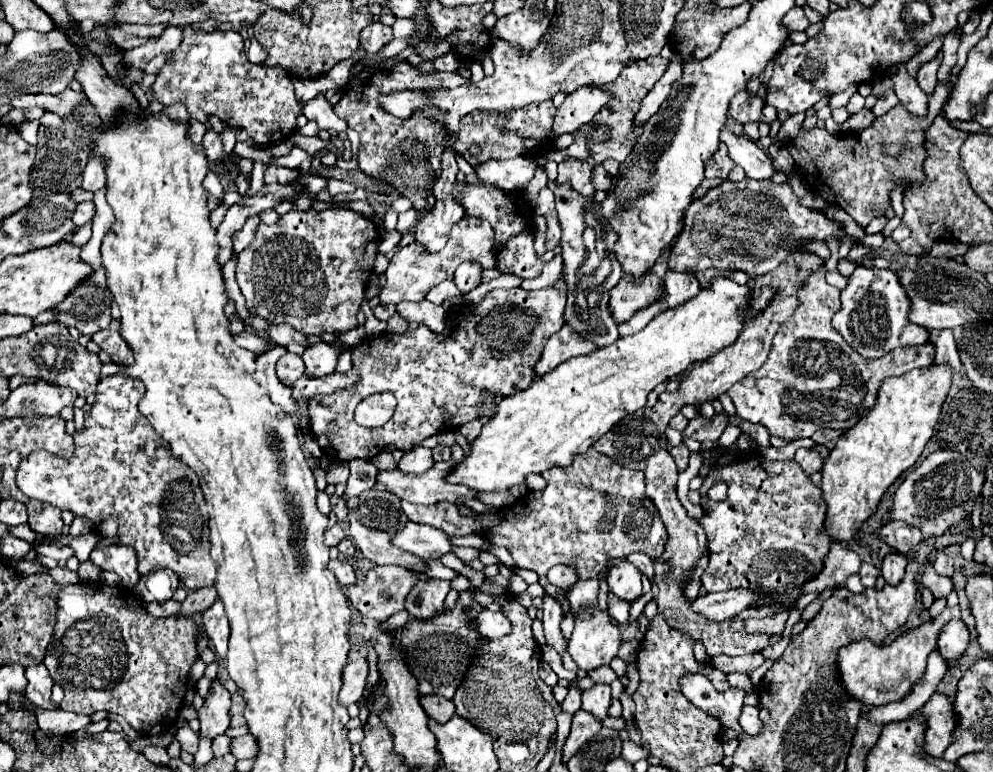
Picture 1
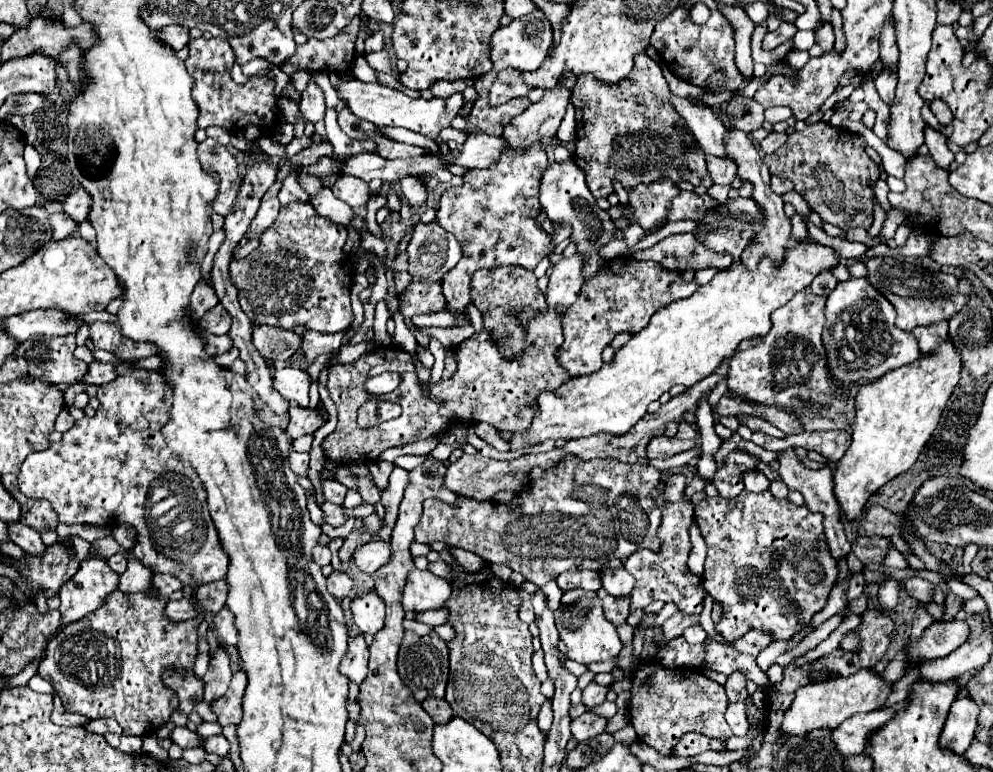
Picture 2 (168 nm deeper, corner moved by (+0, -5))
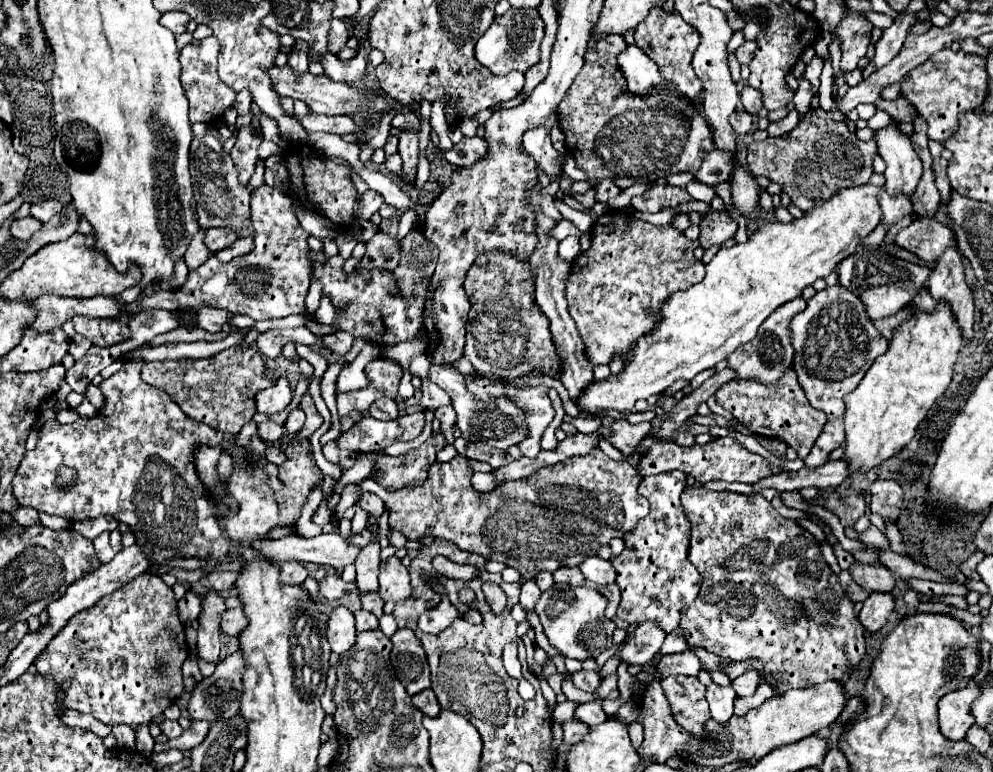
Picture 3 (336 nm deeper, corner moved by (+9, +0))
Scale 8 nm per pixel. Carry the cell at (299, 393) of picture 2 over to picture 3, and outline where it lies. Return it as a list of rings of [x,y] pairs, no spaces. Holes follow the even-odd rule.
[[[278,379],[272,389],[264,389],[256,395],[256,409],[264,415],[280,413],[284,407],[288,407],[292,401],[292,391],[288,387],[286,379]]]

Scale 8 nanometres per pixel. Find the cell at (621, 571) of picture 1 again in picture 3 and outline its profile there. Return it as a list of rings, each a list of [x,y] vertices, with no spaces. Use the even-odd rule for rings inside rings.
[[[598,555],[586,557],[586,559],[578,565],[578,569],[582,571],[582,575],[584,575],[588,581],[592,581],[592,583],[596,583],[596,585],[608,585],[608,583],[614,583],[614,579],[616,579],[616,571],[612,569],[612,563],[600,559]]]

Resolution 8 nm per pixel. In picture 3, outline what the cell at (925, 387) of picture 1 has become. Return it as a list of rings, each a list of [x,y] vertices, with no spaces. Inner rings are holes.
[[[936,303],[934,311],[930,313],[916,311],[910,321],[904,321],[894,329],[888,351],[874,361],[860,385],[848,393],[848,397],[844,397],[844,459],[850,461],[852,473],[866,473],[912,441],[918,423],[926,417],[934,399],[948,389],[960,347],[962,333],[950,305],[946,303]]]

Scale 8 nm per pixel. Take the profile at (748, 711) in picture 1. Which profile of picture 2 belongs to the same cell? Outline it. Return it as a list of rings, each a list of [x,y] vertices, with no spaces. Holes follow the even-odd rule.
[[[737,702],[737,704],[729,704],[725,718],[733,730],[735,736],[745,736],[749,730],[749,722],[747,722],[747,714],[745,714],[745,704]]]

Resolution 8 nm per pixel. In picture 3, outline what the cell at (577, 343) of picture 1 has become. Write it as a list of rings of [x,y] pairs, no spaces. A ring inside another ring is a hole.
[[[612,209],[598,217],[592,225],[592,245],[588,251],[582,251],[574,263],[572,271],[566,279],[566,299],[568,311],[576,321],[576,327],[586,345],[586,355],[594,365],[608,365],[616,355],[622,361],[632,357],[632,345],[650,329],[656,329],[660,317],[660,305],[680,289],[688,289],[700,283],[706,275],[704,265],[696,261],[694,249],[700,245],[698,241],[688,239],[682,231],[674,227],[656,227],[652,223],[640,221],[634,217],[630,209]]]

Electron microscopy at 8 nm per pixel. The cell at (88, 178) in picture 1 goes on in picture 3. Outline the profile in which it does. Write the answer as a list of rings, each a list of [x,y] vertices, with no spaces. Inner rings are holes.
[[[46,199],[46,201],[42,201],[42,203],[34,203],[32,207],[30,207],[30,215],[34,217],[34,219],[38,219],[38,221],[48,221],[54,213],[60,213],[60,209],[62,209],[62,205],[58,203],[58,201],[54,201],[54,199]]]

